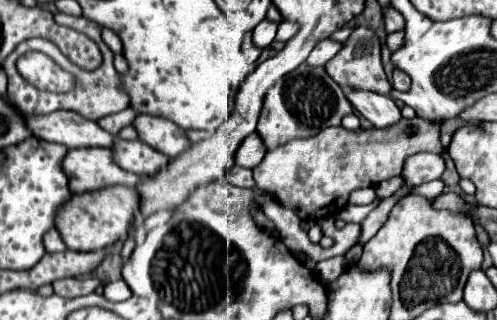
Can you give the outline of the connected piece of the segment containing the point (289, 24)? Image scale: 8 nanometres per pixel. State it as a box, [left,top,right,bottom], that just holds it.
[277,21,299,41]

